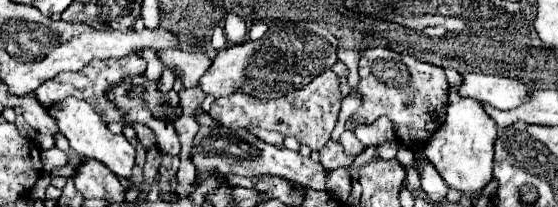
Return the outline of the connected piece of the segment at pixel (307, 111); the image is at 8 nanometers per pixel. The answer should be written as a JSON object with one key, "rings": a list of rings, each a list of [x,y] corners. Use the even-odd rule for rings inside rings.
{"rings":[[[324,70],[308,86],[298,88],[276,100],[260,100],[260,98],[240,94],[240,92],[230,94],[226,98],[218,98],[214,100],[208,116],[224,128],[238,130],[238,128],[246,128],[248,124],[256,124],[260,128],[280,132],[282,136],[294,136],[312,150],[321,150],[331,138],[338,112],[340,112],[338,76],[332,70]]]}

